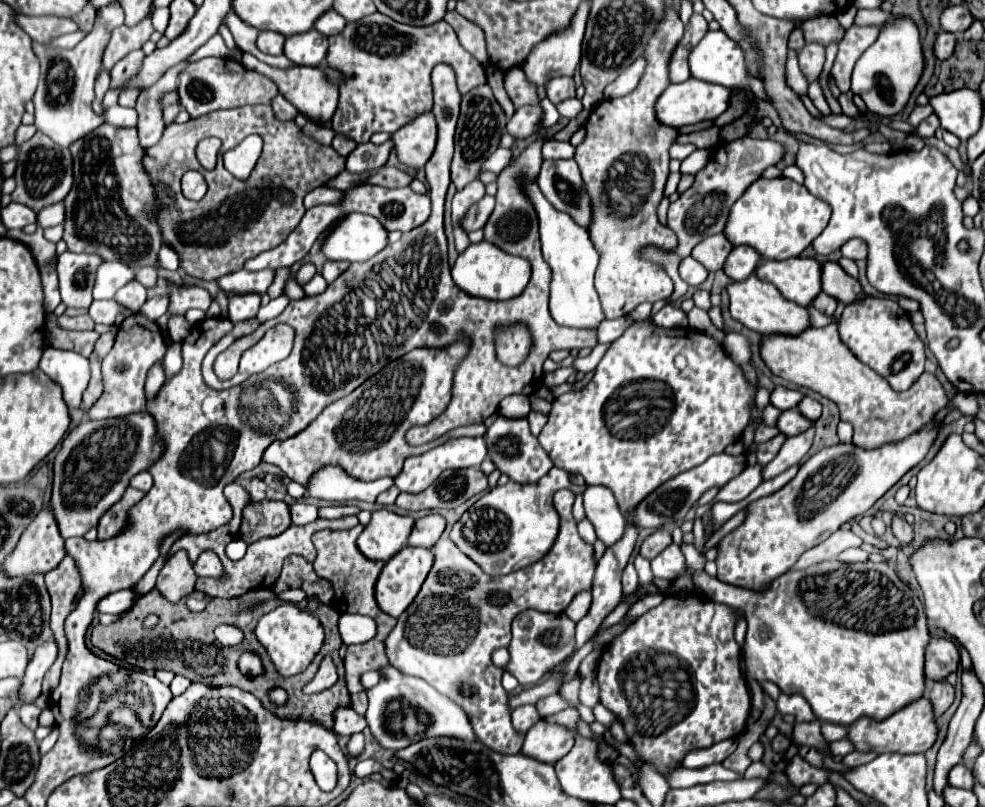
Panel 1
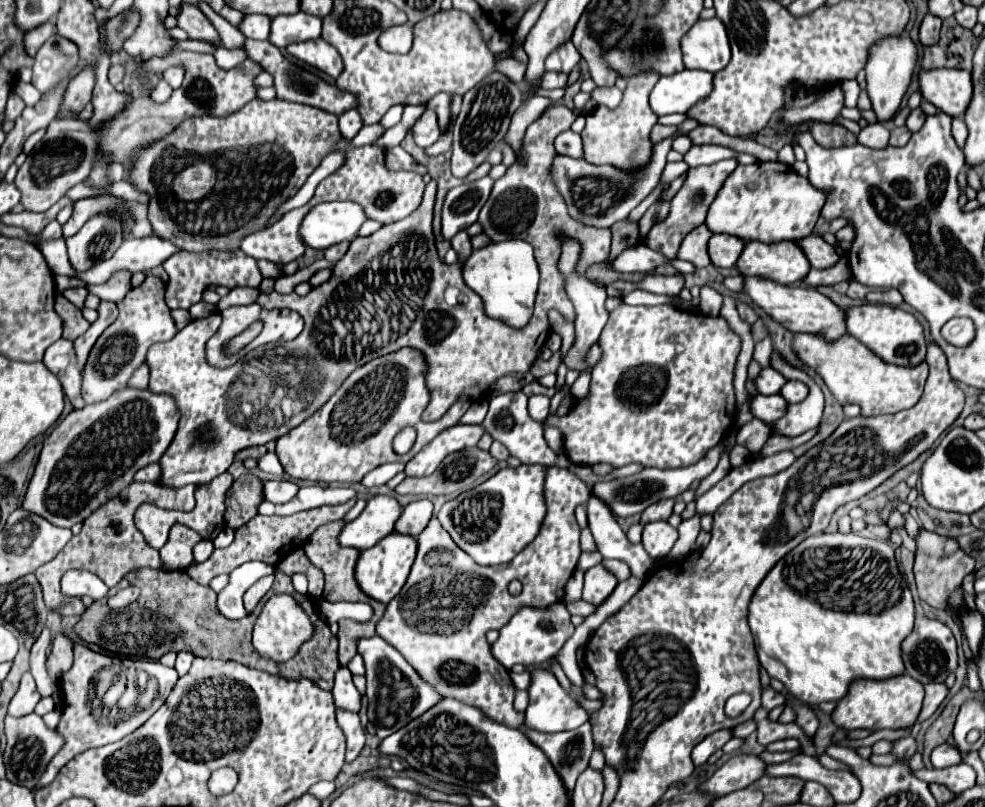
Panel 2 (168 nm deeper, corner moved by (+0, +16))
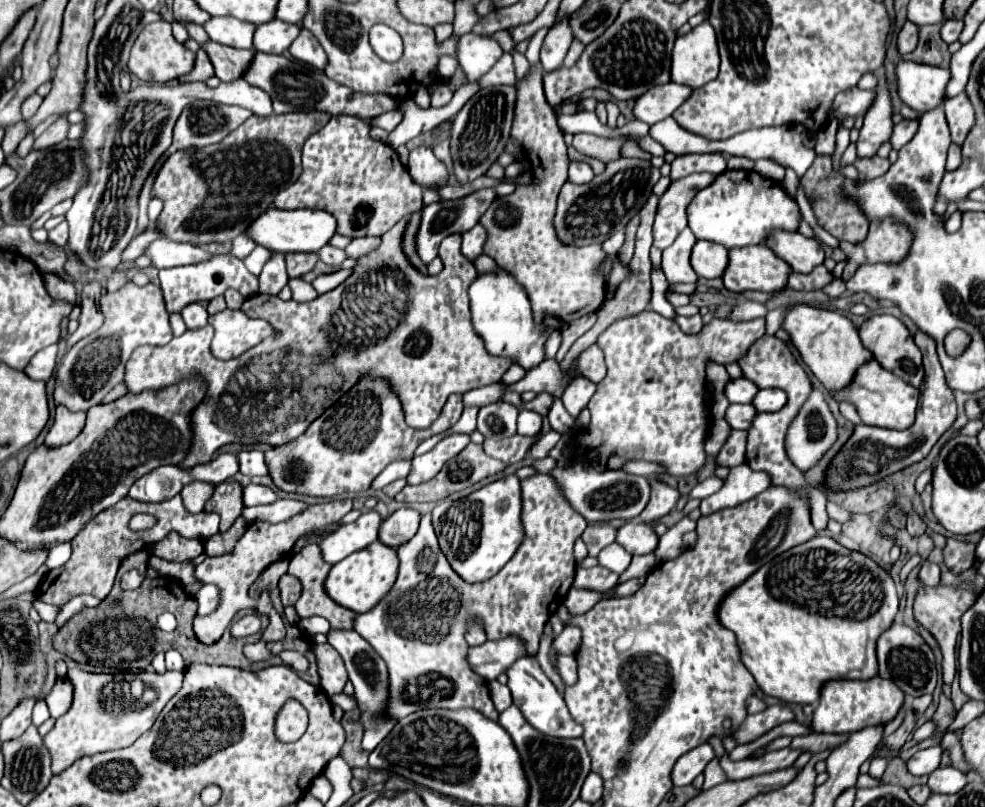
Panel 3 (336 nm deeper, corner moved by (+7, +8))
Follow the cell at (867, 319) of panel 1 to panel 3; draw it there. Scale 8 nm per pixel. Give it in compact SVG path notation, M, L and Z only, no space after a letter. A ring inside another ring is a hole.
M876 314L872 318L868 318L862 326L860 326L860 340L862 344L872 352L872 356L890 372L894 372L898 378L906 380L912 386L920 386L922 378L924 378L924 370L922 370L922 356L920 350L914 344L914 338L910 336L908 328L894 316L888 314Z

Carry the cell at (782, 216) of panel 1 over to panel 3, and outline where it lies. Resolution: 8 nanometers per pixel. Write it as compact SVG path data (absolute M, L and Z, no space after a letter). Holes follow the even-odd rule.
M726 170L708 188L700 190L688 206L688 226L698 240L722 244L724 248L740 248L762 244L774 230L798 232L798 202L782 188L780 182L764 178L758 172Z

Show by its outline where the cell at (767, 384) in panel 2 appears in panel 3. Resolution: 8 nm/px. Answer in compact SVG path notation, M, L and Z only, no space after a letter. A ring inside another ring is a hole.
M738 378L738 380L730 380L726 384L726 398L730 402L740 402L740 404L748 404L754 400L754 396L758 394L758 386L752 380L746 378Z

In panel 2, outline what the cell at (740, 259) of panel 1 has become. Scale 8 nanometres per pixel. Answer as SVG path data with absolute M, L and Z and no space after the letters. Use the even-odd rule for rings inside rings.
M713 234L711 240L709 240L711 264L717 266L717 268L733 268L735 262L739 260L743 246L745 246L745 242L739 240L737 236Z

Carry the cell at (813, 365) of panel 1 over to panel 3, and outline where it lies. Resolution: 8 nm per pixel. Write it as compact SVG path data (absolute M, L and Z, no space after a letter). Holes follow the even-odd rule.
M870 358L868 362L864 362L852 382L848 384L848 388L842 388L838 392L834 392L832 396L836 402L848 402L852 404L862 422L870 424L870 426L882 426L882 428L892 428L892 430L904 430L912 424L914 414L916 414L916 406L918 406L918 398L920 398L920 390L914 388L912 384L900 380L898 376L894 376L890 370L882 368L876 358Z

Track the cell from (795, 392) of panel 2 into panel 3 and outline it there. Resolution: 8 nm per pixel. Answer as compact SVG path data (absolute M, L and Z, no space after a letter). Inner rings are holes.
M766 388L766 390L760 390L756 394L756 400L752 404L756 406L758 412L776 412L776 410L784 408L786 400L788 400L786 392L774 390L774 388Z

